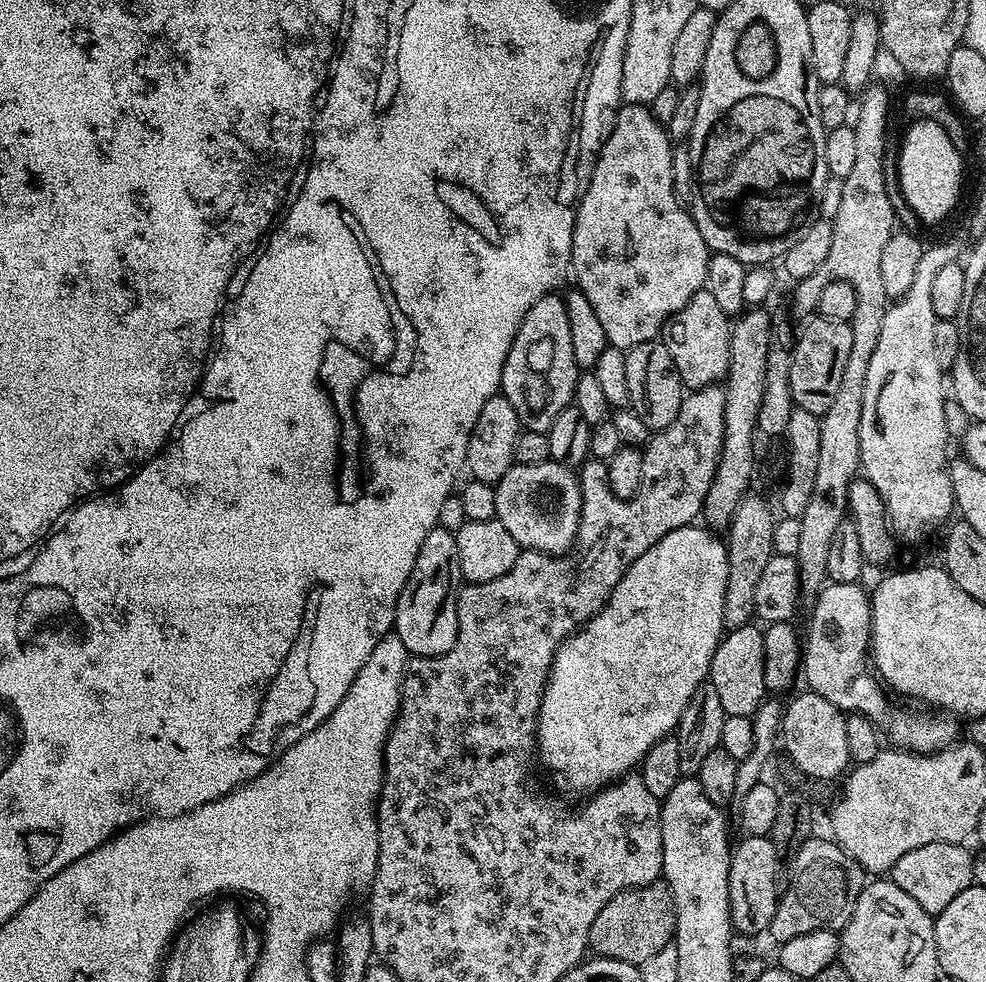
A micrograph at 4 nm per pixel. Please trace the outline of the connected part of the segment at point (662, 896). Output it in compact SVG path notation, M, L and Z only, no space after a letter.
M663 882L643 884L620 892L594 918L594 926L588 935L589 949L597 957L618 962L630 962L642 966L662 946L673 943L676 935L676 910L668 885Z

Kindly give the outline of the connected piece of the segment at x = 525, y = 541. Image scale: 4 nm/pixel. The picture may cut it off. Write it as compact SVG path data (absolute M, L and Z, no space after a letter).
M552 460L538 466L513 463L512 468L495 484L496 519L510 530L514 542L529 552L563 556L576 543L582 494L577 473Z

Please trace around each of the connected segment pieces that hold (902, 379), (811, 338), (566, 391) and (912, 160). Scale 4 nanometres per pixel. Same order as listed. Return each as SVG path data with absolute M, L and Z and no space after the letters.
M929 243L925 247L922 258L918 258L918 270L914 273L910 290L889 303L886 318L882 318L882 334L878 334L878 346L874 346L874 355L870 357L870 370L866 370L866 394L862 394L862 426L858 430L862 476L872 483L874 490L878 490L891 531L901 541L909 540L912 544L918 543L927 532L934 531L940 523L943 525L949 519L947 516L954 512L948 473L948 412L944 409L946 372L938 366L934 351L934 326L938 318L931 297L934 278L942 271L942 266L950 266L957 260L956 248L952 244Z
M812 318L807 321L804 333L795 337L790 362L789 388L795 407L821 417L830 410L842 382L842 370L850 358L852 346L852 325L847 320L825 320Z
M553 294L538 298L538 302L526 310L526 318L522 318L520 329L515 333L510 354L506 354L506 362L502 366L500 392L508 399L510 406L514 406L521 425L527 431L547 432L554 418L569 408L576 395L578 369L574 362L574 346L570 346L570 318L566 318L564 296Z
M913 120L907 126L908 133L900 144L900 192L918 219L936 224L946 219L960 200L960 187L964 184L964 160L960 157L963 155L938 122Z

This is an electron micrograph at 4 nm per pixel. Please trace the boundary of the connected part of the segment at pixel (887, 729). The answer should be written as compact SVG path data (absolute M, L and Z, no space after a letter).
M827 583L824 585L824 589L818 593L815 598L814 603L811 605L812 608L812 633L809 636L806 636L806 639L802 644L802 680L805 680L807 687L811 689L813 692L817 692L822 698L826 698L826 702L830 702L836 708L839 708L841 712L845 714L856 713L858 715L862 715L867 719L872 720L872 722L876 725L877 729L886 737L889 736L892 739L891 743L895 745L895 747L901 750L907 750L909 752L940 752L943 748L948 748L950 745L957 743L958 736L956 736L956 724L957 721L955 719L949 718L943 711L940 710L924 710L928 712L919 712L919 707L916 706L908 706L912 708L903 708L900 704L891 704L888 701L889 693L886 691L885 685L881 683L878 679L871 663L870 663L870 645L872 643L872 602L869 596L869 593L866 591L863 592L860 589L861 585L859 583L855 584L834 584Z

